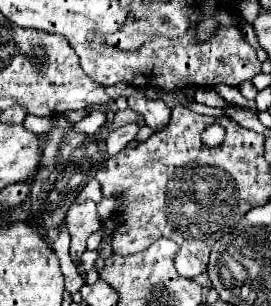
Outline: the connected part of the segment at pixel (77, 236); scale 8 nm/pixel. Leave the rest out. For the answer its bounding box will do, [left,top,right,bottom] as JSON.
[65,201,101,283]

